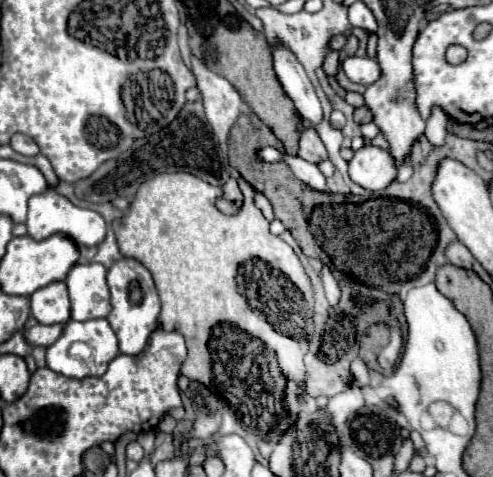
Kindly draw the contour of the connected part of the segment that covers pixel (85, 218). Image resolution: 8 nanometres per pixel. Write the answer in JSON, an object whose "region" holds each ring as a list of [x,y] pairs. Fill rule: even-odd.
{"region":[[[47,189],[47,191],[43,191],[39,195],[33,195],[29,199],[29,215],[27,215],[25,225],[27,225],[29,237],[33,237],[35,241],[41,241],[41,239],[47,239],[55,233],[61,233],[61,235],[69,237],[71,241],[75,241],[77,245],[83,245],[83,247],[99,245],[105,239],[105,233],[107,233],[105,221],[97,211],[73,205],[67,197],[59,195],[55,189]]]}

